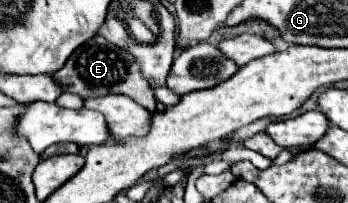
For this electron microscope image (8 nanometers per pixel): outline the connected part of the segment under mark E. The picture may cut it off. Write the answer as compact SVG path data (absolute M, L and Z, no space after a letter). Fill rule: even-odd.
M96 35L90 41L86 41L84 45L80 45L72 53L72 57L66 61L66 65L54 73L54 77L56 77L56 81L60 81L60 85L64 85L66 93L76 93L82 99L104 97L104 95L128 95L138 105L150 109L152 113L156 111L154 91L152 91L148 79L142 75L136 59L128 51L108 43L100 35Z

